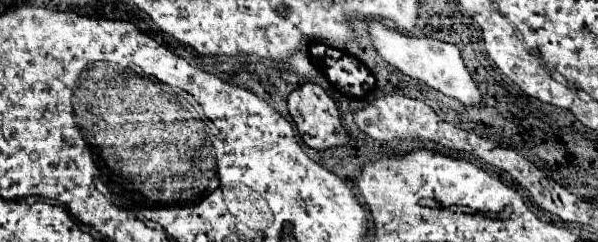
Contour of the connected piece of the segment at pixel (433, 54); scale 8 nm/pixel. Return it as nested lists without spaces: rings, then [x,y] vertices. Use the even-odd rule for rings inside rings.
[[[370,23],[368,33],[372,37],[372,45],[374,45],[376,53],[382,55],[382,59],[388,61],[392,67],[400,69],[404,75],[424,81],[428,87],[432,87],[448,97],[454,97],[454,99],[462,101],[464,105],[480,103],[480,91],[478,91],[476,83],[472,81],[466,65],[462,63],[462,57],[460,57],[460,51],[456,45],[450,45],[450,43],[444,43],[438,39],[428,39],[428,37],[422,37],[422,39],[408,37],[382,23]]]

